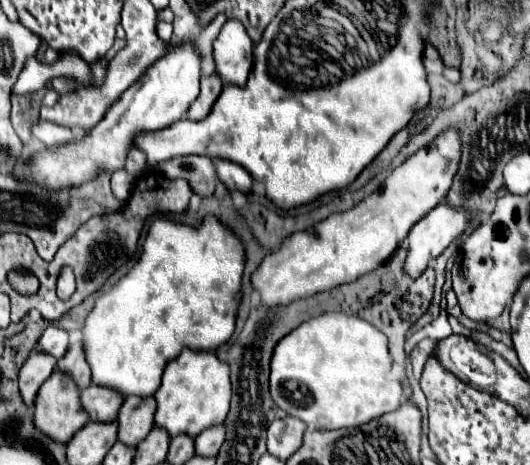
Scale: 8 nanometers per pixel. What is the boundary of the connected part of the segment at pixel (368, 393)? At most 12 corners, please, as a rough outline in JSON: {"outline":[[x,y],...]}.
{"outline":[[344,313],[276,345],[270,395],[314,429],[402,403],[382,331]]}

